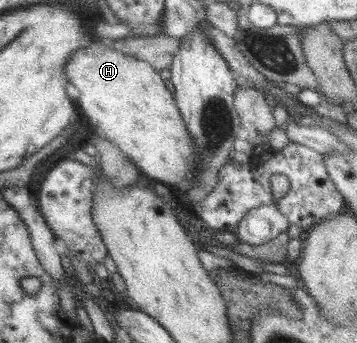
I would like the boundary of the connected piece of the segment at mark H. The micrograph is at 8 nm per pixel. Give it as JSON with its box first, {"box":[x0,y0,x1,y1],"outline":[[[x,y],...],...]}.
{"box":[64,40,196,191],"outline":[[[94,40],[84,48],[74,51],[64,65],[69,84],[79,90],[76,101],[79,110],[85,114],[93,129],[126,153],[131,161],[150,178],[159,181],[167,190],[173,188],[185,191],[196,173],[196,153],[192,137],[185,127],[182,115],[177,107],[174,93],[165,86],[162,73],[145,60],[121,53],[99,40]]]}

